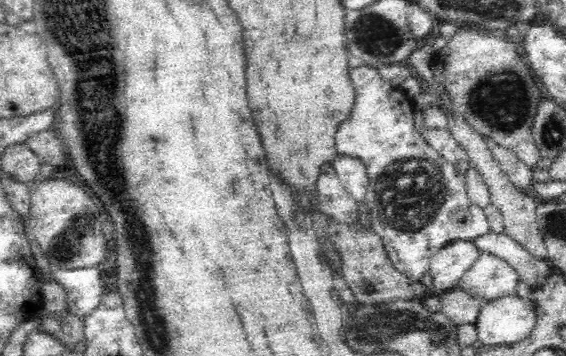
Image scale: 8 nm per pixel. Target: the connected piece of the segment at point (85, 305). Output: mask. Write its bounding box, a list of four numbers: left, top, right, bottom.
[48,267,106,321]

